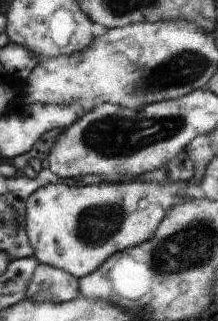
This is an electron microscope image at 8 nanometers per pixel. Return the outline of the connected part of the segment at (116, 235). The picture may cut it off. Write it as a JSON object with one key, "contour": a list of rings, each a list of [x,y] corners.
{"contour":[[[128,180],[126,182],[102,182],[87,186],[46,184],[39,187],[27,199],[25,230],[33,249],[33,256],[40,264],[46,264],[71,273],[78,279],[96,271],[111,255],[124,249],[140,245],[154,237],[160,222],[175,206],[187,200],[188,182],[148,182]]]}

